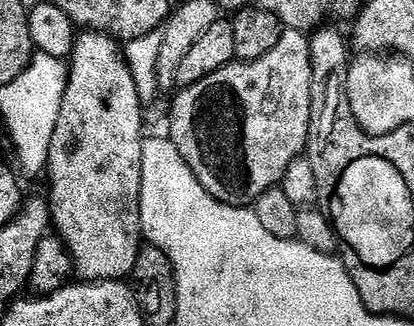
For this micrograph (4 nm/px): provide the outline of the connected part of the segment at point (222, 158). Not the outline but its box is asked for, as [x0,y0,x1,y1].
[168,30,313,208]

